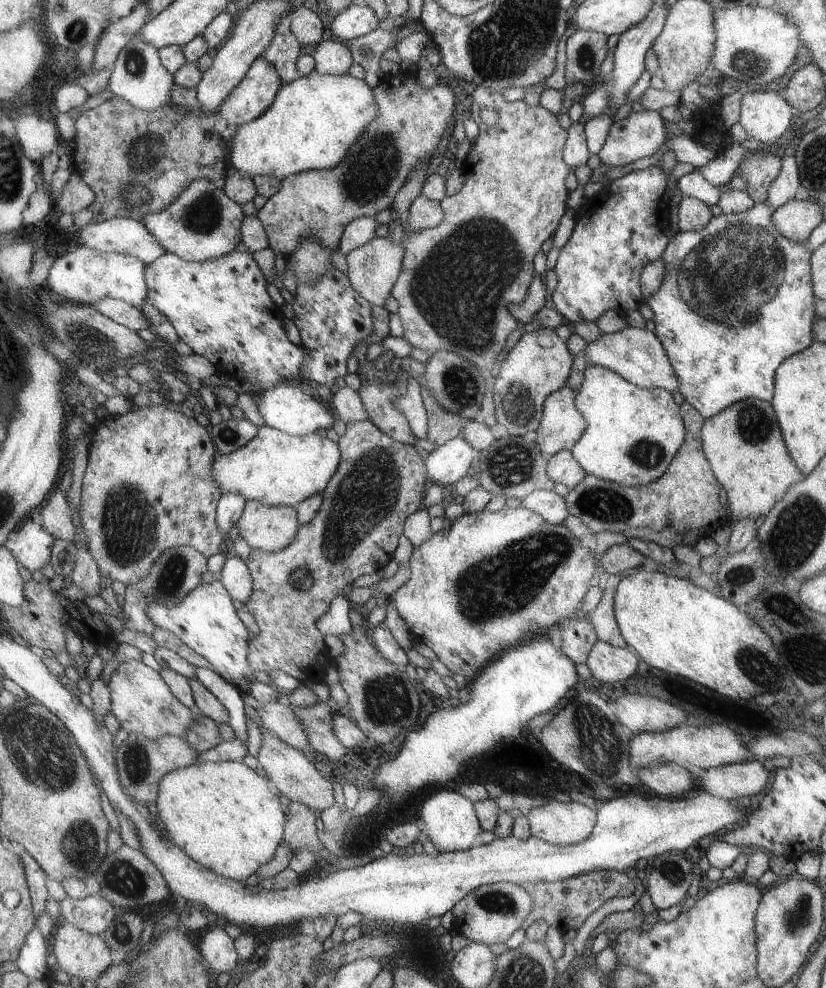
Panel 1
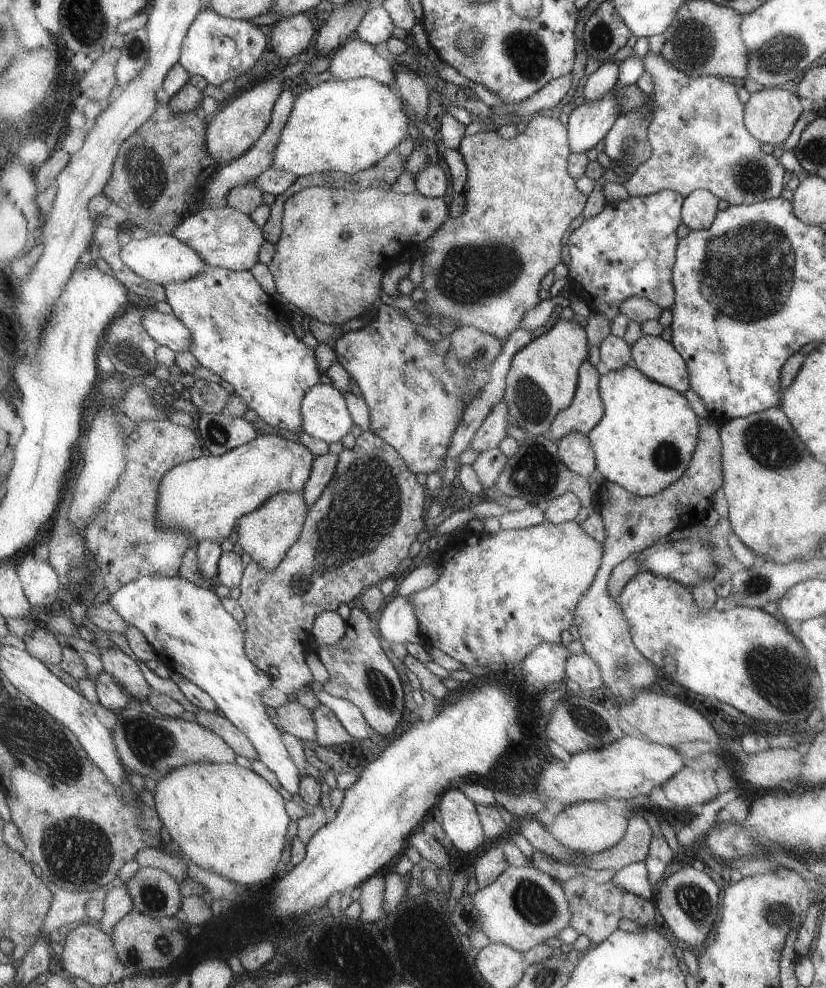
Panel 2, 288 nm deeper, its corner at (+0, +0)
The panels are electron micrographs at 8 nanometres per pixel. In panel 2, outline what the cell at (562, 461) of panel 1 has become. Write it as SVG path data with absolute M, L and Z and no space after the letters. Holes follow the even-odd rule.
M575 432L575 434L569 434L567 438L559 440L557 444L559 444L561 458L565 460L565 464L573 472L577 472L585 478L589 478L593 474L593 470L597 466L595 464L595 450L593 450L587 434Z

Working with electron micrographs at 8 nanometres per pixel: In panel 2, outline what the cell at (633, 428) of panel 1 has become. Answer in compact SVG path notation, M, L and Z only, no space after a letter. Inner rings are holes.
M633 366L615 372L601 372L599 394L605 414L587 434L595 450L595 470L605 482L619 484L623 490L649 498L677 482L691 464L697 450L697 416L681 392L667 388Z

